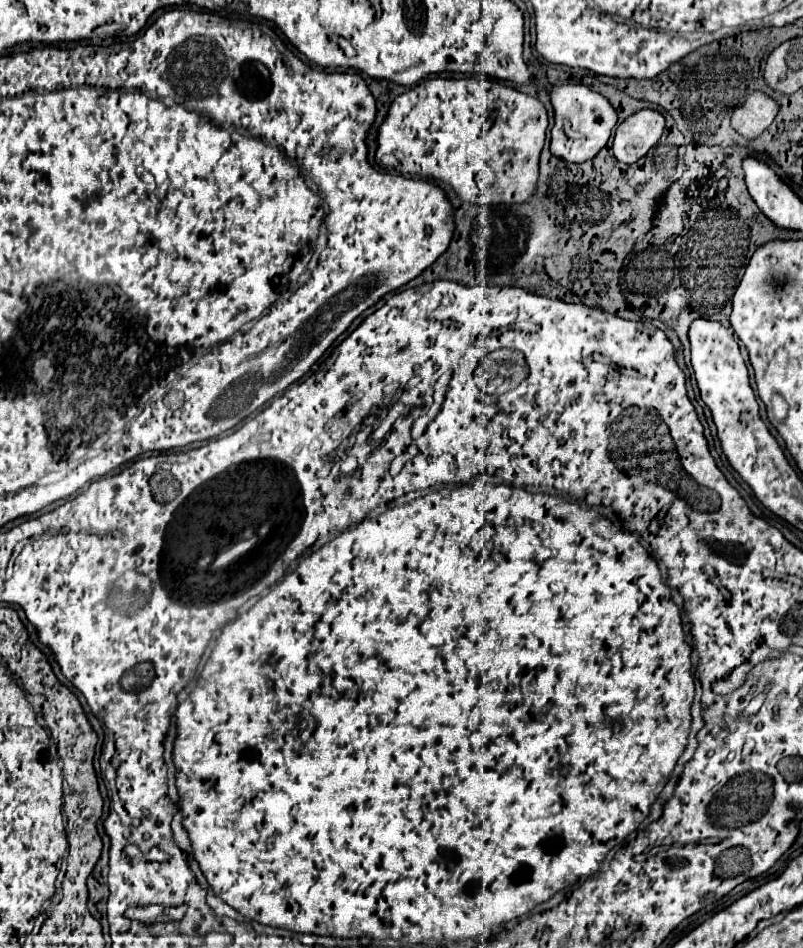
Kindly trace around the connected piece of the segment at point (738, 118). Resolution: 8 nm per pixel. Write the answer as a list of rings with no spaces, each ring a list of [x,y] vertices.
[[[755,91],[741,107],[731,115],[731,127],[745,139],[757,139],[775,119],[777,103],[761,91]]]

